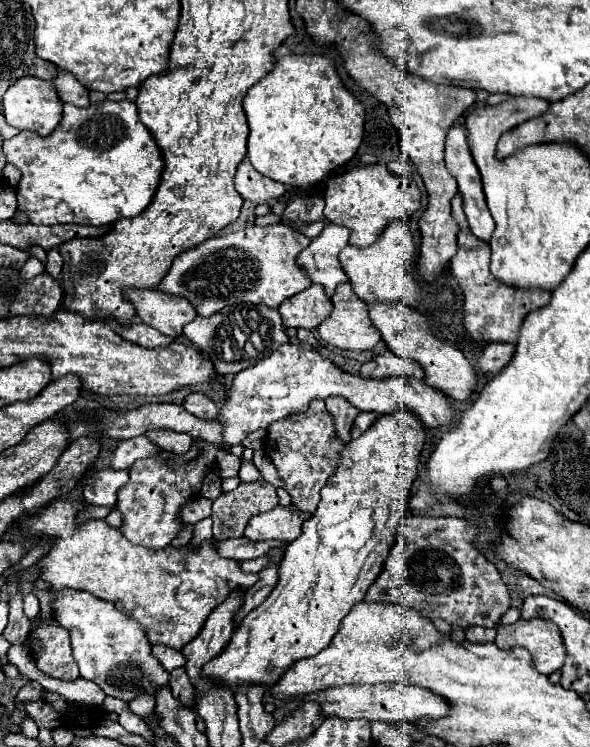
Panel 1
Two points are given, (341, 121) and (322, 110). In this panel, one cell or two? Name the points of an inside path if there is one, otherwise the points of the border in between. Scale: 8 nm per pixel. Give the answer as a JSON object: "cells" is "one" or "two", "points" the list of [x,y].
{"cells":"one","points":[[331,119]]}

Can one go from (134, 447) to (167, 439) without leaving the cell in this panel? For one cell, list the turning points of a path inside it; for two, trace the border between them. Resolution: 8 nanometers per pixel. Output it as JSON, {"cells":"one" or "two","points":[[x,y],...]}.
{"cells":"two","points":[[144,435],[150,441],[152,441],[153,444],[159,445],[160,449]]}

